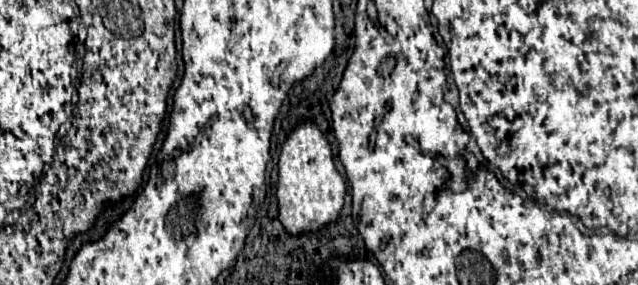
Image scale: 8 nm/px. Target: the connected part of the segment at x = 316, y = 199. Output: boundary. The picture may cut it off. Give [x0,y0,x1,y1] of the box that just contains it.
[277,120,345,234]

